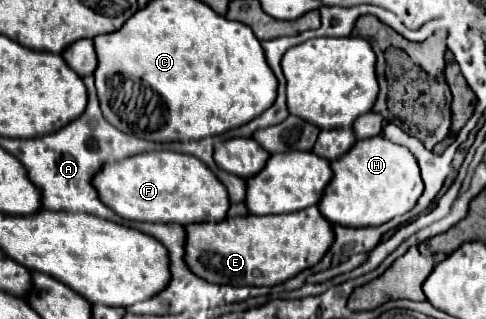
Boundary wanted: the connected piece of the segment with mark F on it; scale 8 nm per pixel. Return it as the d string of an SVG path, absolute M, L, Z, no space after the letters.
M152 151L152 153L138 153L132 157L124 157L124 159L116 159L112 163L106 163L94 177L92 177L92 185L98 191L100 201L110 207L116 215L120 215L122 219L130 219L130 221L150 221L150 223L180 223L180 225L188 225L188 223L204 223L206 219L210 221L222 221L226 217L226 211L230 207L228 203L228 193L224 189L224 185L216 179L216 175L212 175L212 171L208 167L204 167L204 163L200 163L200 159L192 159L190 155L182 155L182 153L174 153L174 151Z

